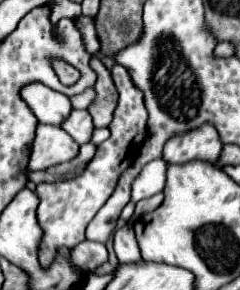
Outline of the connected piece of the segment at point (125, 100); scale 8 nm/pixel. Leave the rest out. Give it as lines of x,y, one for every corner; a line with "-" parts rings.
115,63
112,68
112,78
120,92
120,100
118,100
114,120
110,124
110,132
112,132
110,138
98,146
94,160
86,166
86,172
82,172
80,178
68,180
68,182
56,182
56,184
44,182
36,186
36,194
40,196
38,222
48,240
48,242
40,242
38,246
38,259
43,268
51,265
58,248
62,246
74,248
76,244
86,240
86,226
96,216
96,212
104,206
104,202
110,198
110,194
114,192
118,184
120,174
132,164
136,152
140,150
142,140
146,138
148,112
144,108
144,100
140,98
140,90
134,88
134,84
128,80
126,68
122,68
118,63

